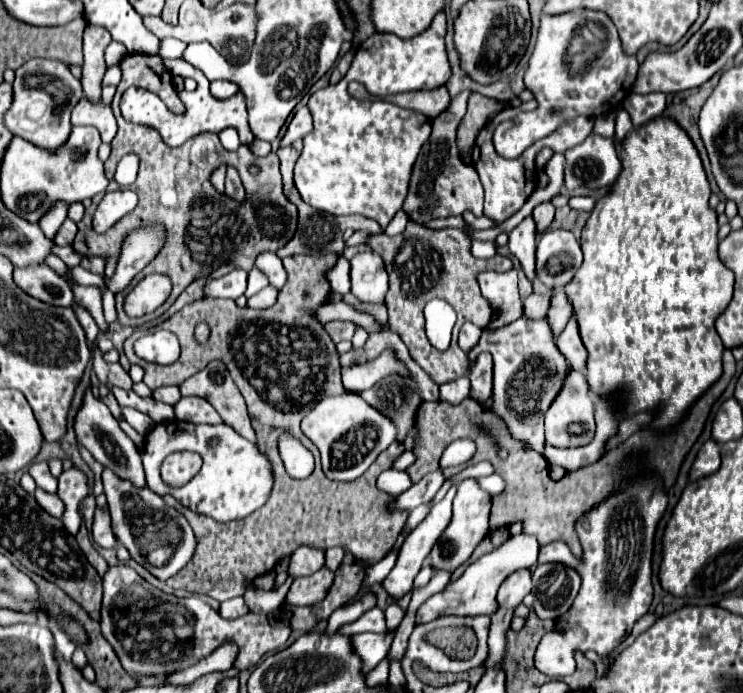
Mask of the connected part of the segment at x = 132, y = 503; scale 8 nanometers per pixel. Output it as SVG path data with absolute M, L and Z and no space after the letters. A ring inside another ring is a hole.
M104 468L102 482L104 482L108 506L110 506L112 532L116 536L116 540L130 552L130 556L138 564L148 568L150 574L154 574L158 580L168 580L170 576L180 572L192 560L194 550L196 550L196 536L194 536L188 520L174 508L166 506L162 496L150 492L148 488L138 490L128 480L120 480L118 476L114 476L114 472L110 472L110 468ZM162 546L178 550L178 556L168 556L168 560L162 566L152 566L148 562L148 554Z

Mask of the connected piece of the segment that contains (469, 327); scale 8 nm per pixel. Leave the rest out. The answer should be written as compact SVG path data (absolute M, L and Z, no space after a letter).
M466 322L466 324L462 326L462 330L460 330L460 340L458 340L460 348L462 348L464 352L468 352L470 348L474 348L474 346L478 344L480 334L482 334L482 330L480 330L478 326L474 326L474 324Z

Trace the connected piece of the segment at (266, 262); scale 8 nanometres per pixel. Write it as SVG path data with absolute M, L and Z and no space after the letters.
M262 252L256 258L256 268L268 276L268 280L270 280L270 284L274 288L280 290L284 286L284 282L286 282L286 270L282 266L282 260L274 252Z

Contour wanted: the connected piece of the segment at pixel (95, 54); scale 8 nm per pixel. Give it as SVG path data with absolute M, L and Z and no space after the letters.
M86 26L83 33L83 56L81 83L85 95L96 103L101 100L101 82L107 66L104 59L106 46L112 42L110 32L98 26Z

